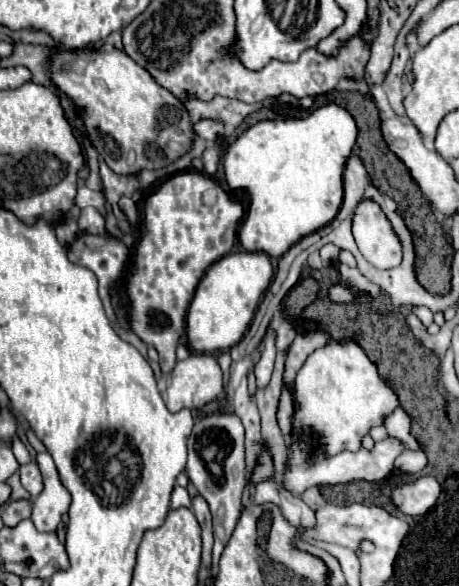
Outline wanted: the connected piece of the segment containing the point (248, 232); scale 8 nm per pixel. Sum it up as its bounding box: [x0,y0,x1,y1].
[202,104,356,258]

